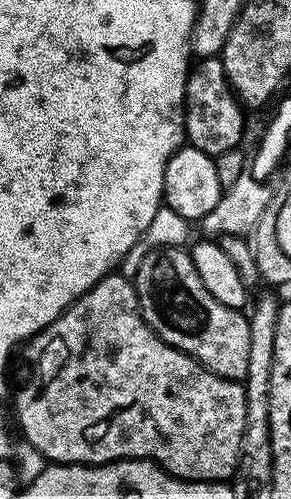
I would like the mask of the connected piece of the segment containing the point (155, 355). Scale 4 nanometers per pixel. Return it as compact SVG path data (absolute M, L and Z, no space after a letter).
M120 272L109 274L99 280L81 298L77 298L68 306L46 330L39 331L29 339L24 347L25 358L29 361L29 379L21 386L17 394L17 422L25 433L25 438L53 464L76 464L78 466L104 466L107 462L122 460L148 460L161 467L166 474L180 478L182 482L220 482L228 483L237 470L239 448L243 440L243 424L245 423L245 387L242 383L233 382L229 378L220 378L212 374L206 366L177 350L161 339L161 335L143 320L137 289L132 281Z

